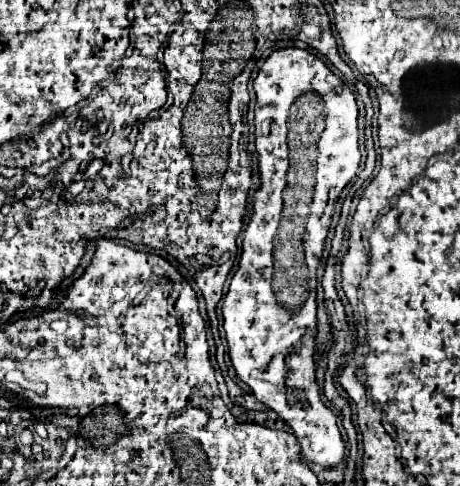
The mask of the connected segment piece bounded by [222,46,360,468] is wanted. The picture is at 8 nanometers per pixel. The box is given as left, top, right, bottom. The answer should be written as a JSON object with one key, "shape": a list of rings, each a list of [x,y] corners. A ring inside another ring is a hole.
{"shape":[[[280,48],[274,50],[262,64],[262,68],[258,70],[258,76],[254,78],[254,90],[256,90],[256,128],[260,128],[260,124],[264,120],[272,120],[272,128],[270,128],[270,136],[264,138],[262,134],[258,134],[256,140],[256,150],[260,154],[260,190],[256,192],[254,198],[254,214],[250,218],[250,224],[244,232],[244,240],[242,240],[242,256],[240,256],[240,264],[238,270],[230,282],[230,290],[224,298],[222,304],[222,314],[224,314],[224,330],[226,330],[226,340],[228,340],[228,354],[232,360],[232,366],[236,368],[236,374],[252,388],[254,396],[266,404],[270,410],[274,410],[292,430],[296,436],[296,442],[300,446],[300,456],[306,462],[314,462],[320,464],[324,468],[334,468],[342,462],[344,458],[344,440],[340,436],[338,430],[338,418],[336,414],[324,406],[324,402],[320,400],[320,390],[316,384],[316,366],[314,366],[314,352],[316,352],[316,270],[322,258],[322,250],[324,250],[324,240],[332,222],[332,214],[334,214],[334,204],[340,196],[340,192],[344,190],[344,186],[356,176],[356,170],[360,166],[360,148],[358,148],[358,104],[354,98],[354,92],[310,50],[304,48]],[[282,356],[284,362],[284,372],[278,372],[272,368],[272,362]]]}

